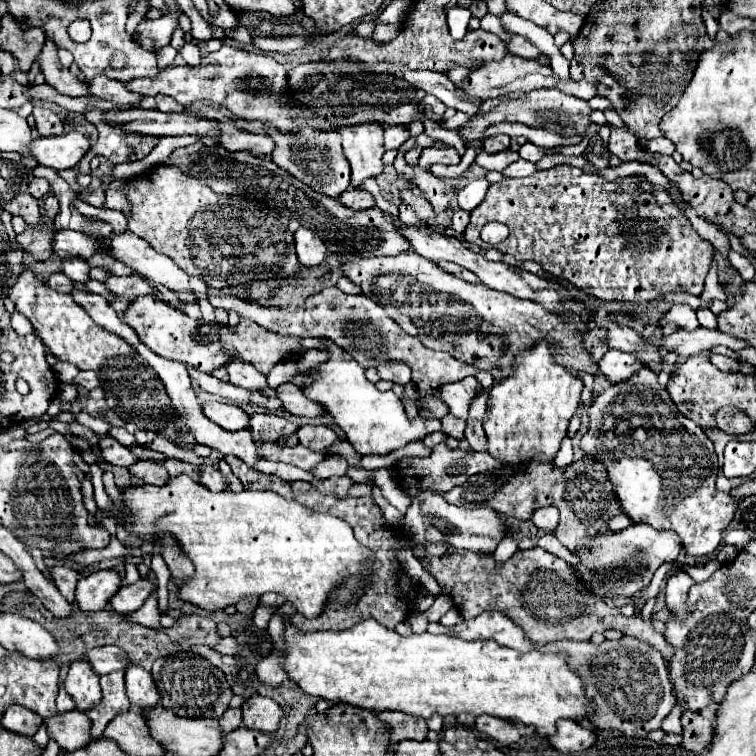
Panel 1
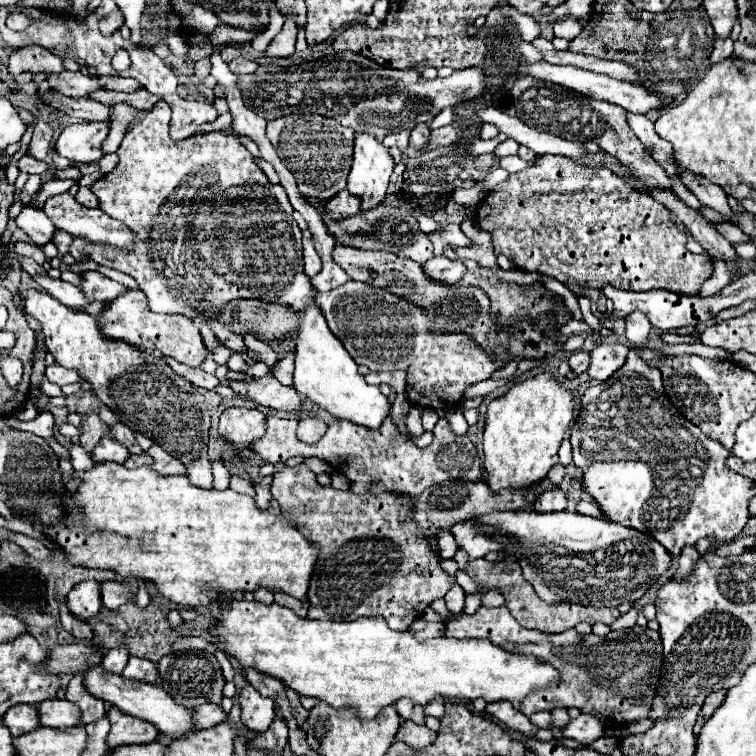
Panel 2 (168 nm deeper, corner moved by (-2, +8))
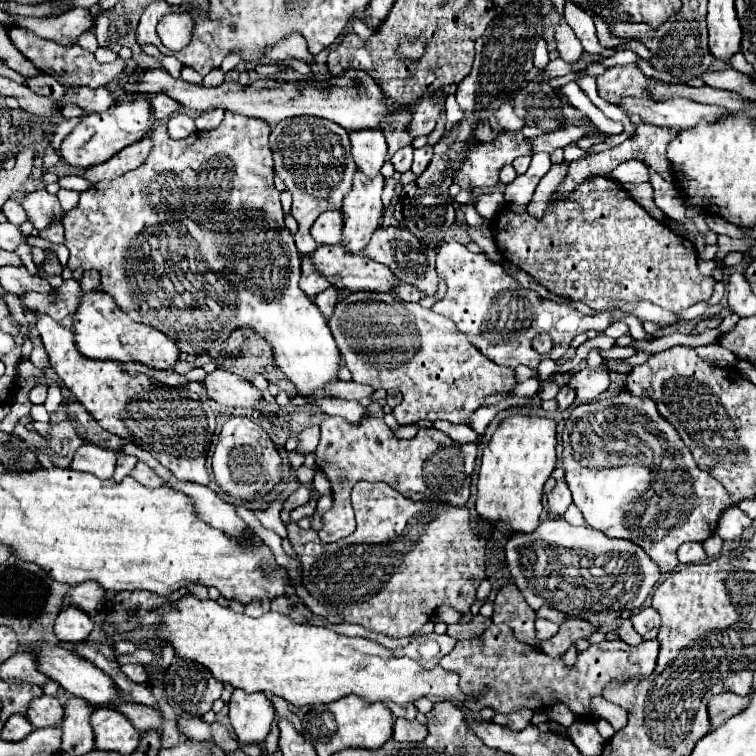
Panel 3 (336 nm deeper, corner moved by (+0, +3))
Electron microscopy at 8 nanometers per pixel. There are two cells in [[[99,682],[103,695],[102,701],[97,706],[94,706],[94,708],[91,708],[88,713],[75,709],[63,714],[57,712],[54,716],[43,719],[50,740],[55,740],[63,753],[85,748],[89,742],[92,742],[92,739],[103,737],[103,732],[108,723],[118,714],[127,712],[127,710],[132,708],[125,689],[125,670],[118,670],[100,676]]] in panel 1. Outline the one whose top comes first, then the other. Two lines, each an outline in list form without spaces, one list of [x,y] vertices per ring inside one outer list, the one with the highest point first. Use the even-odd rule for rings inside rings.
[[[125,670],[100,676],[99,682],[103,695],[102,701],[87,713],[90,723],[92,723],[91,737],[93,739],[103,737],[108,723],[118,714],[127,712],[132,708],[125,689]]]
[[[77,709],[63,714],[57,712],[54,716],[43,719],[43,723],[50,740],[55,740],[63,753],[85,748],[92,742],[92,723],[85,712]]]

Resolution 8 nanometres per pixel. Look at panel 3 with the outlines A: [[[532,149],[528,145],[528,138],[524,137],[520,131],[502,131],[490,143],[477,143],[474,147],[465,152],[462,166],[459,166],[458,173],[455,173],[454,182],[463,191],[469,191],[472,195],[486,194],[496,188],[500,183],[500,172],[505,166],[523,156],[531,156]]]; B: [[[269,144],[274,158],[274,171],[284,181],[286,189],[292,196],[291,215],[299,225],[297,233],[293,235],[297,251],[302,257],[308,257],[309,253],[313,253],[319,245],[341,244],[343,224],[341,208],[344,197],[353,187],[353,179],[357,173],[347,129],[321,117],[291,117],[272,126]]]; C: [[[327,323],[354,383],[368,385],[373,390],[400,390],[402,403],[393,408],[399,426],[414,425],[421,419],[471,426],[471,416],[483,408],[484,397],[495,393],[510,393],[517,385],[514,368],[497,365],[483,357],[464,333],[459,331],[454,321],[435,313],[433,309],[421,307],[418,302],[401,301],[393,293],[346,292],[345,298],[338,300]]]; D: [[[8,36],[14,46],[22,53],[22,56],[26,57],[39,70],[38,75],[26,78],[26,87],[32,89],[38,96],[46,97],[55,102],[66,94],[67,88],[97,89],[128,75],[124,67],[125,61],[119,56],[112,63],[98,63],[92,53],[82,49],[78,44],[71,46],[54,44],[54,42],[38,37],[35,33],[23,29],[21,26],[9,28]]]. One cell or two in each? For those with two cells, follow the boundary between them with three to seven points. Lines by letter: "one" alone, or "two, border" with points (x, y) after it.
A: one
B: two, border (340, 210), (325, 210), (311, 225), (309, 232), (319, 244)
C: one
D: two, border (39, 72), (41, 71), (52, 76), (66, 88)

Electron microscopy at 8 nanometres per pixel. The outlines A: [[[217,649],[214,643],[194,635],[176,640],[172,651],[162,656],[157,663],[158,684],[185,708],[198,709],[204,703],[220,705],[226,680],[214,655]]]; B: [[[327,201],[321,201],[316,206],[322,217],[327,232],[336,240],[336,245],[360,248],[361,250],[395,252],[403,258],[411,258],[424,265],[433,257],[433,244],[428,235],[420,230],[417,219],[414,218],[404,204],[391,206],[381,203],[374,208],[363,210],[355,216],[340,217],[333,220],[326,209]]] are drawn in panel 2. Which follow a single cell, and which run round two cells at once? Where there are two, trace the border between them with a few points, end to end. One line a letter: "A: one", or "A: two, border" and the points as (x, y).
A: two, border (172, 651), (201, 649), (213, 654)
B: one

